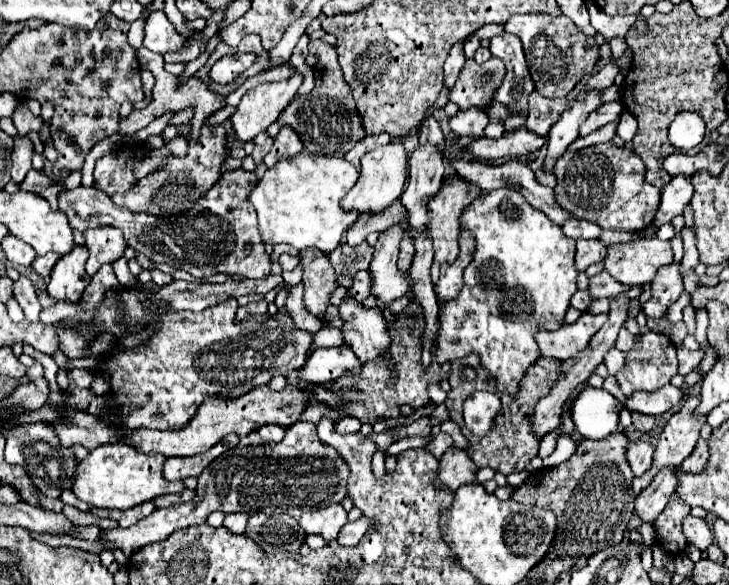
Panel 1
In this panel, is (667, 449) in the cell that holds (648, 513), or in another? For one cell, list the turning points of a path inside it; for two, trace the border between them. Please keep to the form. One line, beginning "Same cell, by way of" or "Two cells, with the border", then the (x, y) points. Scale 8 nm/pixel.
Two cells, with the border (635, 497), (638, 497), (639, 493), (643, 492), (647, 485), (650, 485), (653, 477), (663, 467), (678, 468)

